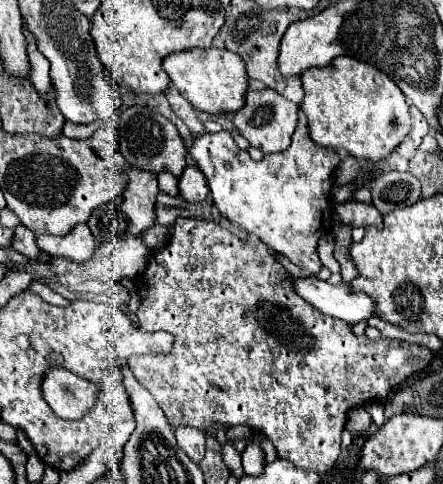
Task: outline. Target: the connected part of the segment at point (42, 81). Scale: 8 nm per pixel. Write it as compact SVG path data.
M25 30L25 36L27 36L27 44L29 44L29 58L31 58L31 64L33 64L33 72L31 72L31 80L37 88L39 94L47 94L47 88L49 88L49 62L39 54L37 46L35 46L35 38L31 38L29 30Z

